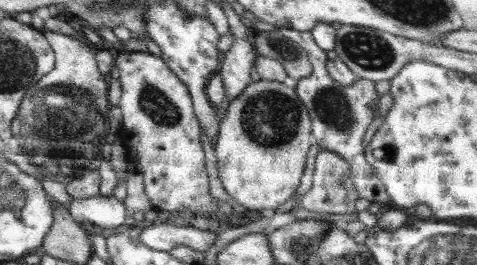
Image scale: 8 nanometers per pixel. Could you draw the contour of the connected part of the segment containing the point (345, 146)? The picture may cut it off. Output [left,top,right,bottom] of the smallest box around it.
[272,28,390,205]

